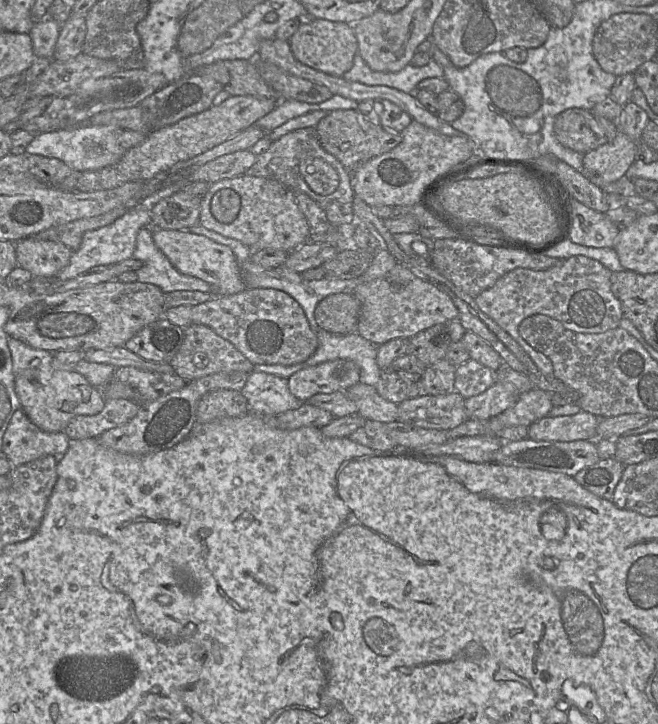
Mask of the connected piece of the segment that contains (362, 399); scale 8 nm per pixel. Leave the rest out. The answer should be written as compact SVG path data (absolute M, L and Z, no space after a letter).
M358 383L348 388L346 394L356 402L357 413L366 420L383 423L397 421L398 404L382 398L374 386Z

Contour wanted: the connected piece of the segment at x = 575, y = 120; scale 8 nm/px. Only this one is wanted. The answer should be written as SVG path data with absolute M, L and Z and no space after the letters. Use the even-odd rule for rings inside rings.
M580 108L560 113L554 122L554 134L564 147L583 155L608 142L593 113Z

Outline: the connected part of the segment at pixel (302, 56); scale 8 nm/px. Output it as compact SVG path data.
M315 19L307 24L300 24L289 40L294 57L303 65L325 74L342 77L353 65L354 56L358 53L358 42L352 25Z

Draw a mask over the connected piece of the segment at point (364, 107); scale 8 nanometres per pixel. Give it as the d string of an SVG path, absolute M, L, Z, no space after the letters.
M368 99L358 103L357 110L385 129L401 134L411 123L411 116L398 105L386 99Z

